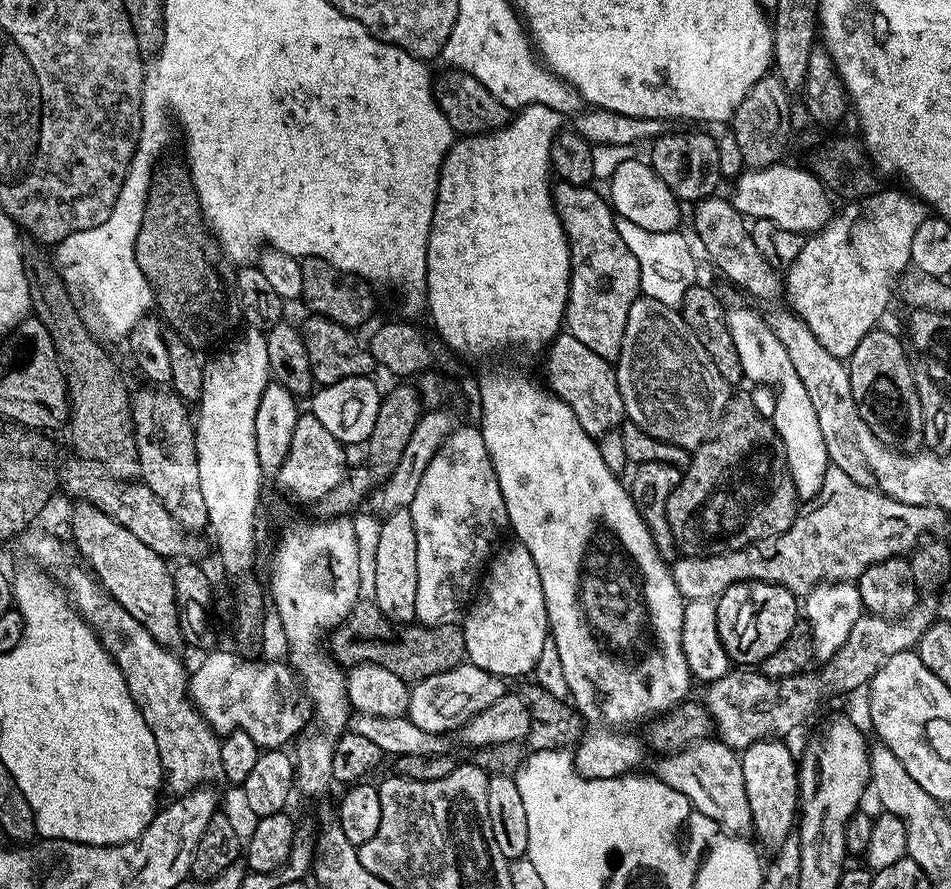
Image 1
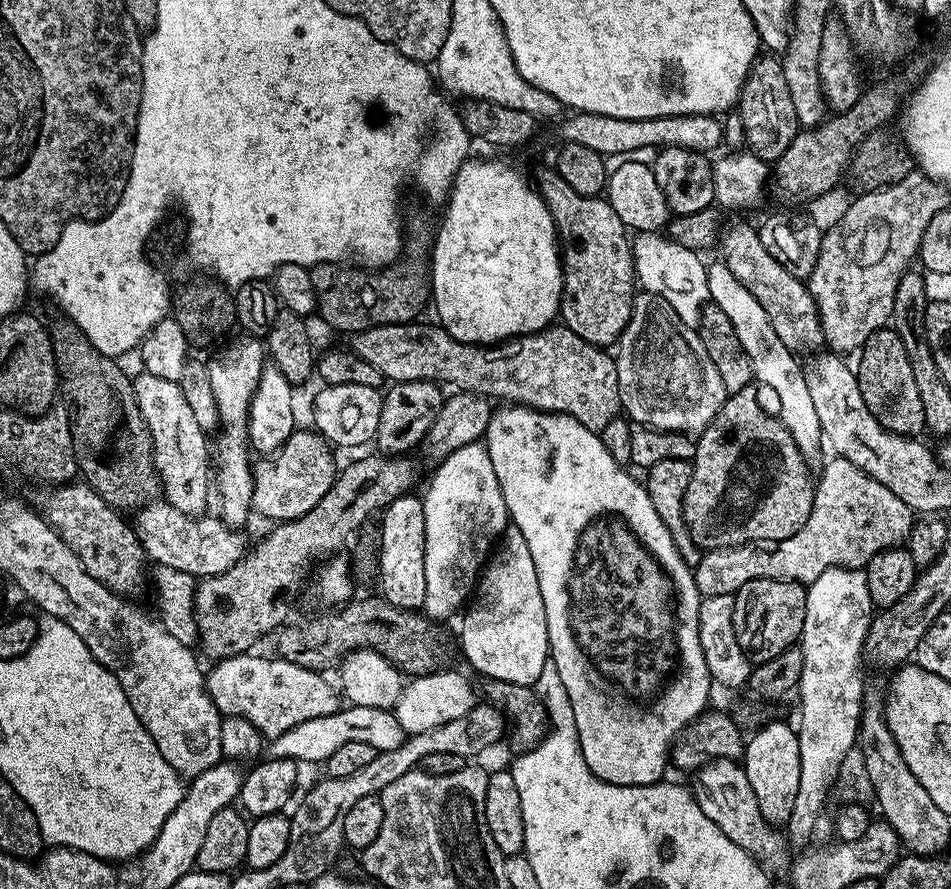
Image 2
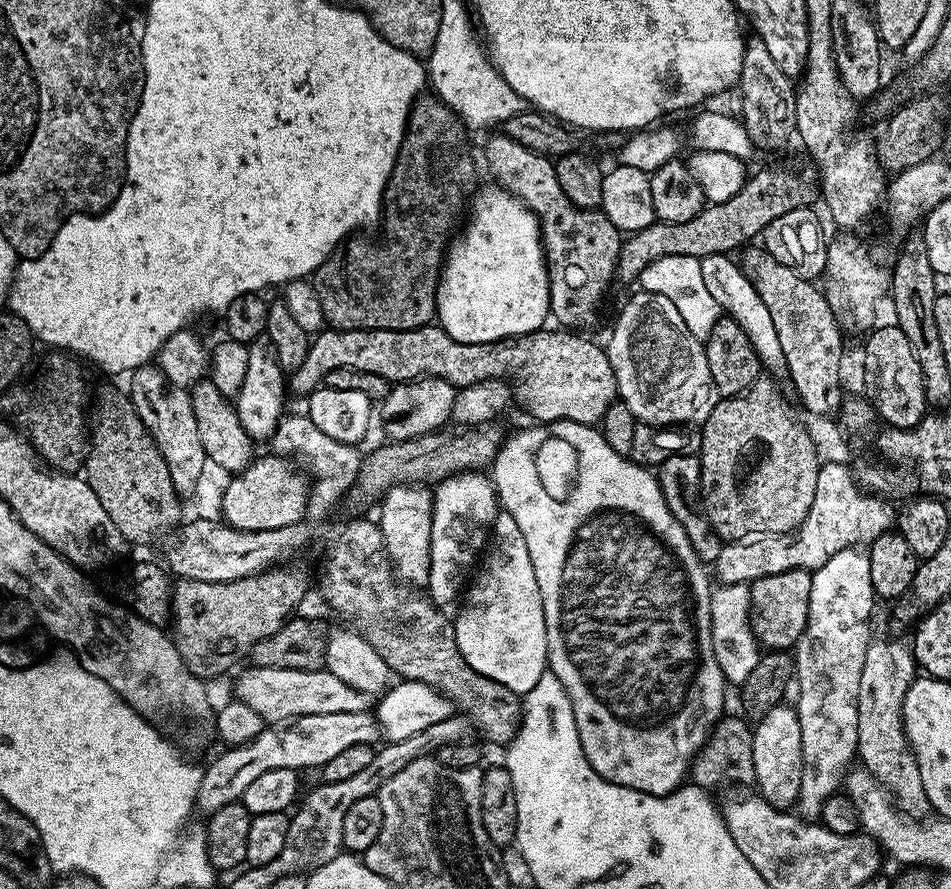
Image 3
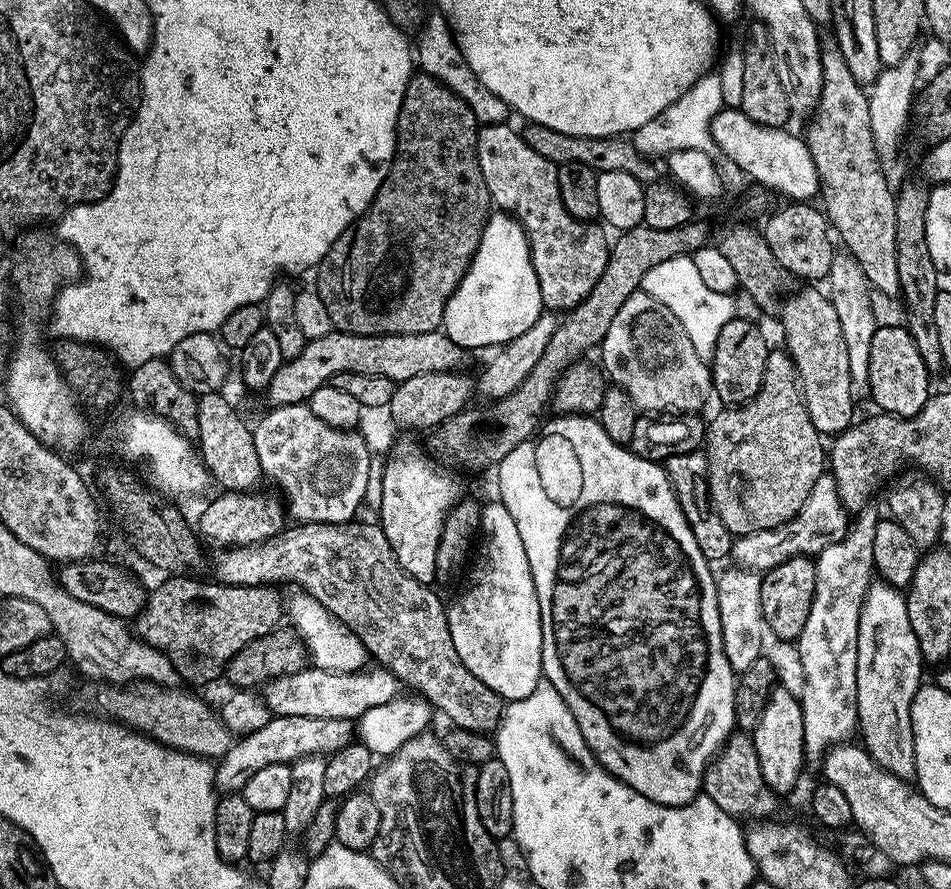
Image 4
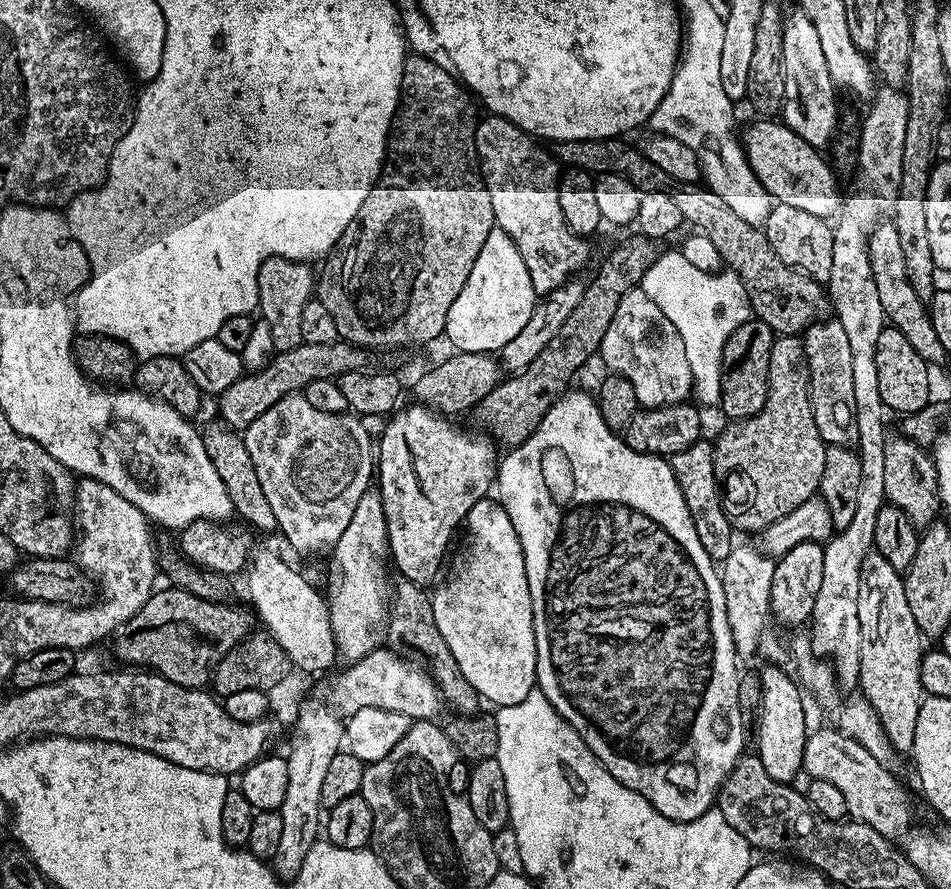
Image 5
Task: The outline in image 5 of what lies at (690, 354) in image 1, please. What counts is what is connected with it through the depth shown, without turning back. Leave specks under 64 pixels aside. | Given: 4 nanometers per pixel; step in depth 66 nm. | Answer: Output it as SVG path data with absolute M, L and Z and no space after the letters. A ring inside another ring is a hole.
M632 288L630 294L622 298L618 311L614 313L614 322L602 338L599 359L604 359L609 373L626 378L638 394L641 408L665 408L671 404L685 403L693 395L690 361L686 359L686 345L682 343L682 334L662 314L647 294L639 288Z

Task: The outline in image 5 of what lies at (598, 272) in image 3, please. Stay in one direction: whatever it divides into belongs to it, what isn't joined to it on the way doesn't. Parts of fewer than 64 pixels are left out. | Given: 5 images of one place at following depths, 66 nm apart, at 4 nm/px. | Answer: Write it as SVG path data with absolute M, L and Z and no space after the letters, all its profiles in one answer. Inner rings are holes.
M503 116L485 117L476 126L476 154L480 158L480 174L490 190L496 227L510 234L514 246L518 246L537 297L549 296L587 266L589 241L574 235L562 218L556 189L562 168L555 155L539 148L544 146Z

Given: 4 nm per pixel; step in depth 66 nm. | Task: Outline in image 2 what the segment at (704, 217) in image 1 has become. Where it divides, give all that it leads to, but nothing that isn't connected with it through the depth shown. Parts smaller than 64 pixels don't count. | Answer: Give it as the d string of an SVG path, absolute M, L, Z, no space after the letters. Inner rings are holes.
M736 224L726 232L718 240L722 261L738 282L758 300L762 309L766 310L766 317L782 342L795 354L800 354L803 348L821 347L824 344L824 331L816 303L808 293L805 281L784 268L782 262L774 262L766 246L762 246L759 231L755 227Z

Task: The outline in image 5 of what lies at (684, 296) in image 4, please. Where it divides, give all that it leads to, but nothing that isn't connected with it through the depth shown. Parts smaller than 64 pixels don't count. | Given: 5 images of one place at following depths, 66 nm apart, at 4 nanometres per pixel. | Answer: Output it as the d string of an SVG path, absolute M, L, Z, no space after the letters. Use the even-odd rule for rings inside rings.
M674 250L665 256L664 253L657 255L654 266L646 270L639 287L650 298L650 302L657 304L662 314L670 318L678 334L682 334L682 343L686 345L686 359L690 361L695 399L701 405L719 405L720 367L724 347L734 330L753 319L746 286L742 286L742 282L733 271L703 272L692 266L680 250Z

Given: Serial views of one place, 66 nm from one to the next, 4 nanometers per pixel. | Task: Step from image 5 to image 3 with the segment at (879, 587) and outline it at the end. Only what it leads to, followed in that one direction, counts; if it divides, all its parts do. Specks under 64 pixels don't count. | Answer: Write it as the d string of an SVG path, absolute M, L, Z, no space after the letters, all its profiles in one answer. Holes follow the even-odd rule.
M873 639L866 650L866 662L862 666L862 682L858 682L858 746L856 755L859 763L868 769L870 774L883 788L893 796L897 808L913 818L920 818L929 811L926 798L926 786L922 786L922 774L918 770L916 756L912 753L910 742L904 733L902 718L902 702L906 698L906 690L910 690L912 681L918 675L916 659L912 657L911 647L900 640Z

